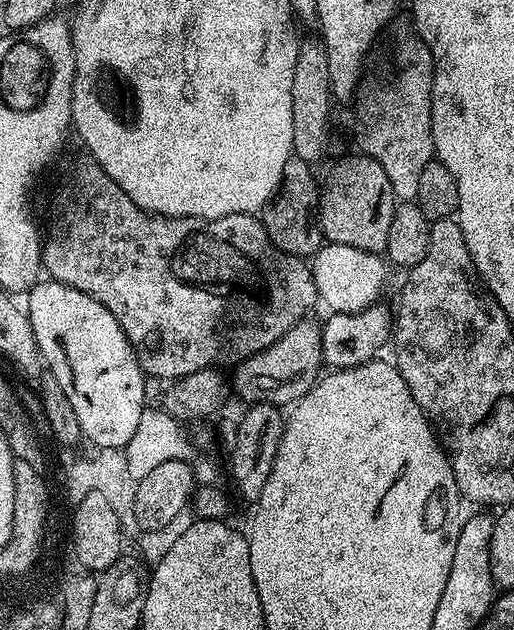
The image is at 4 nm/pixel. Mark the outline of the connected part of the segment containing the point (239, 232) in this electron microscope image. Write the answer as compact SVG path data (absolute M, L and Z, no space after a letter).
M92 161L86 163L86 167L78 173L73 187L67 188L57 199L57 208L54 209L53 220L49 223L49 232L46 230L43 235L41 248L43 271L52 282L62 283L71 289L79 289L79 293L87 293L95 297L99 305L107 308L111 317L119 321L127 341L133 346L137 364L146 376L153 378L154 375L157 379L165 379L164 381L176 381L208 367L220 368L222 366L220 363L239 364L247 357L279 341L279 337L283 337L283 333L287 333L291 325L306 318L312 312L309 310L315 305L318 306L319 300L310 264L304 258L278 251L276 245L267 237L265 227L256 214L228 215L218 219L196 219L195 217L177 219L174 215L150 215L148 211L135 205L135 201L131 201L131 197L127 197L127 193L123 193L123 189L119 189L119 185L111 181L111 177L107 177L107 173L99 164Z

